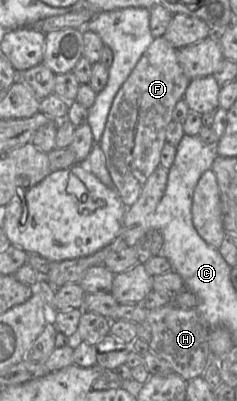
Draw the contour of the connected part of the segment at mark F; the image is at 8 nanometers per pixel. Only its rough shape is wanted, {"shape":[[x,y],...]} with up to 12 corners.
{"shape":[[154,38],[115,95],[99,145],[126,207],[160,165],[190,80]]}

